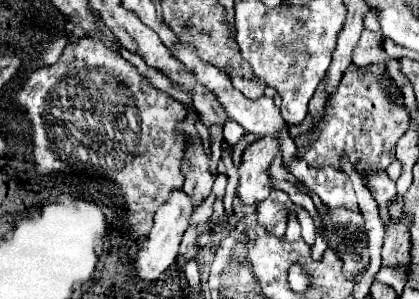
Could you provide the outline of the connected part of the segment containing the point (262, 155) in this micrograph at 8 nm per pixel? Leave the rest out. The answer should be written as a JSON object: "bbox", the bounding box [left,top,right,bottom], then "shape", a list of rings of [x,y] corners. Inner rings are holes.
{"bbox":[236,136,278,204],"shape":[[[264,136],[258,142],[252,142],[244,154],[242,164],[238,168],[240,180],[236,188],[236,196],[242,204],[258,204],[270,194],[270,176],[268,166],[272,164],[274,156],[278,154],[278,140],[276,136]]]}

